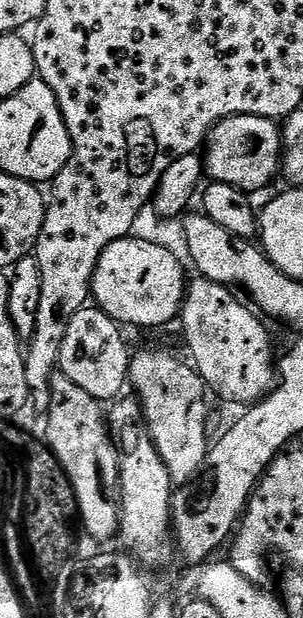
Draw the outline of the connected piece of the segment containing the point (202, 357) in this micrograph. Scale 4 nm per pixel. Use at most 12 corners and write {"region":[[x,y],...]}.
{"region":[[195,276],[180,326],[211,394],[274,392],[267,322]]}

